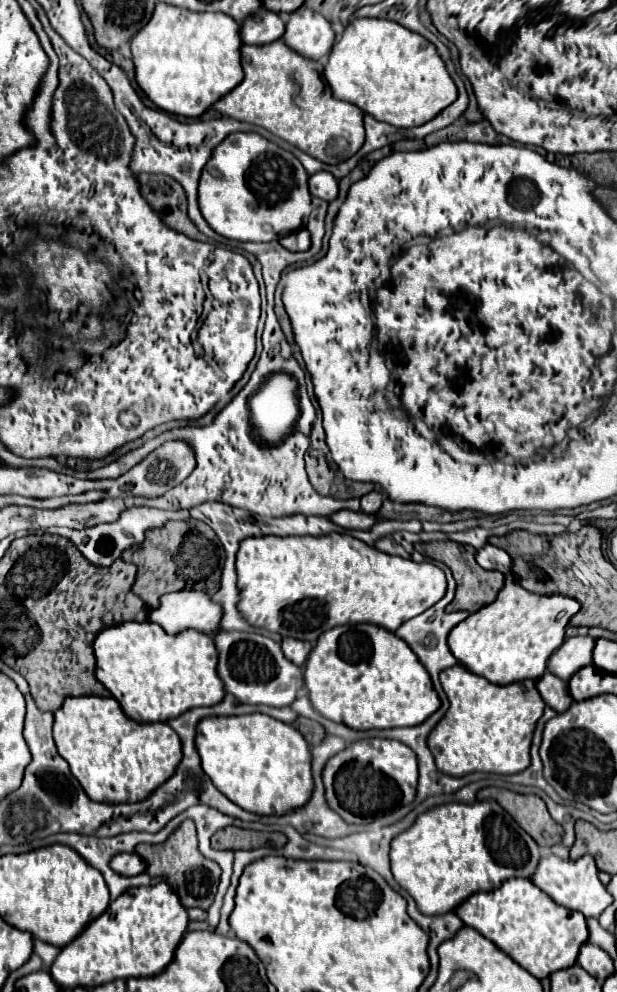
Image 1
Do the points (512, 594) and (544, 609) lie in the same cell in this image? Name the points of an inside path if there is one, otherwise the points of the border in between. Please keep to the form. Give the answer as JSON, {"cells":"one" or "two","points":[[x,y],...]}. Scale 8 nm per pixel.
{"cells":"one","points":[[531,607]]}

